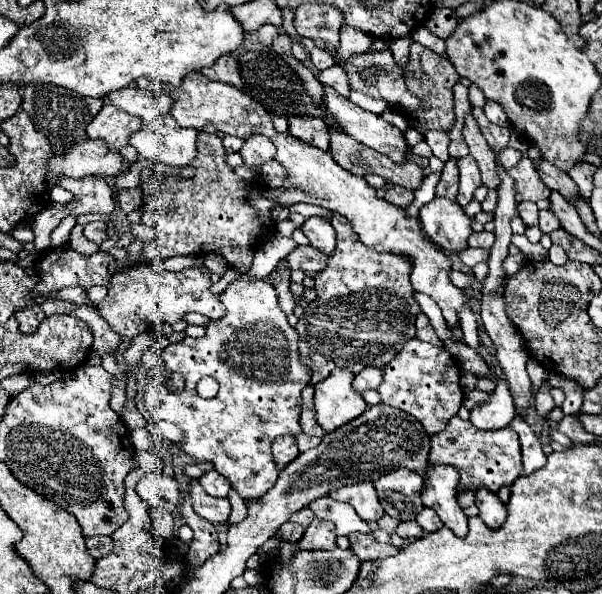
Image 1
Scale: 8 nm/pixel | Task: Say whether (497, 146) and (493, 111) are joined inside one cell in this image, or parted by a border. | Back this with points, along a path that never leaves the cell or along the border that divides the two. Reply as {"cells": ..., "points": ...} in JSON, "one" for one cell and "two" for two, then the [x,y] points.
{"cells":"two","points":[[483,108],[490,123],[500,127],[510,126]]}

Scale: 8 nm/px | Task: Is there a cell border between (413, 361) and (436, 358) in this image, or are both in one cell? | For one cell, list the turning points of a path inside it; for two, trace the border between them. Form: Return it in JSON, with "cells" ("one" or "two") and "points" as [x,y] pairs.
{"cells":"one","points":[[424,361]]}

